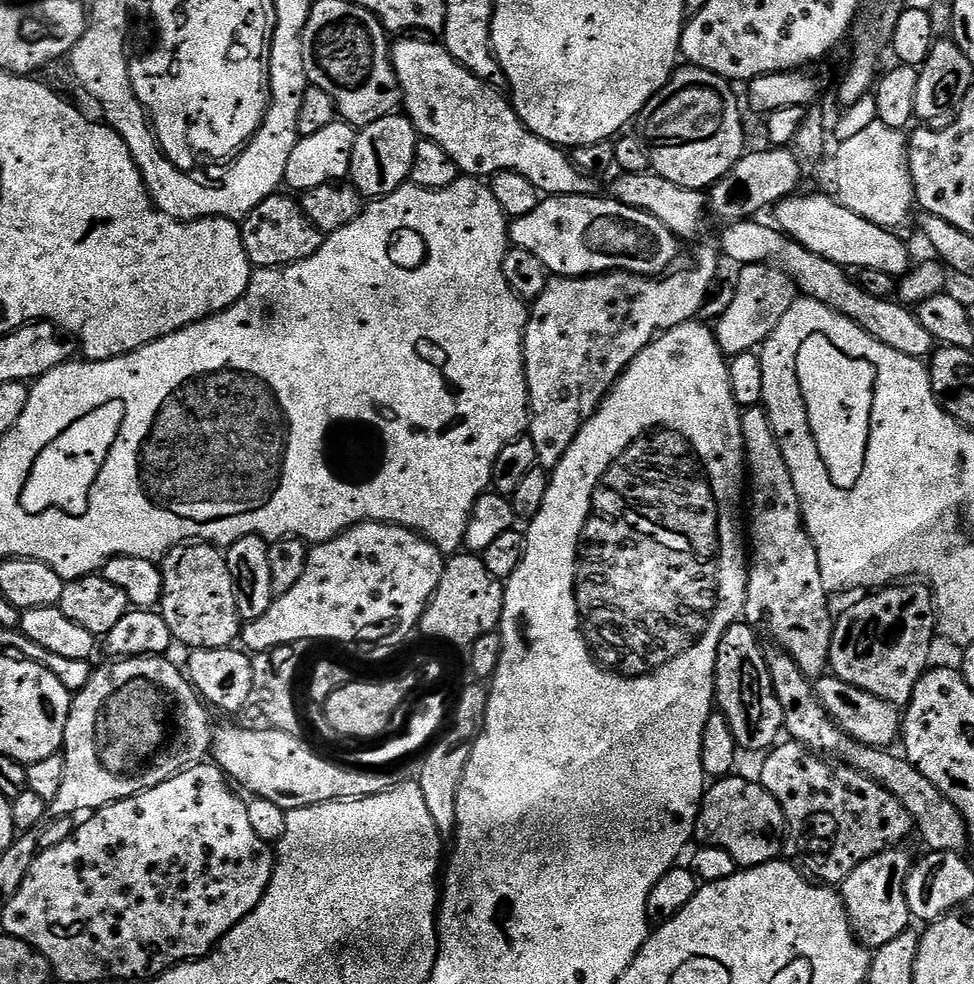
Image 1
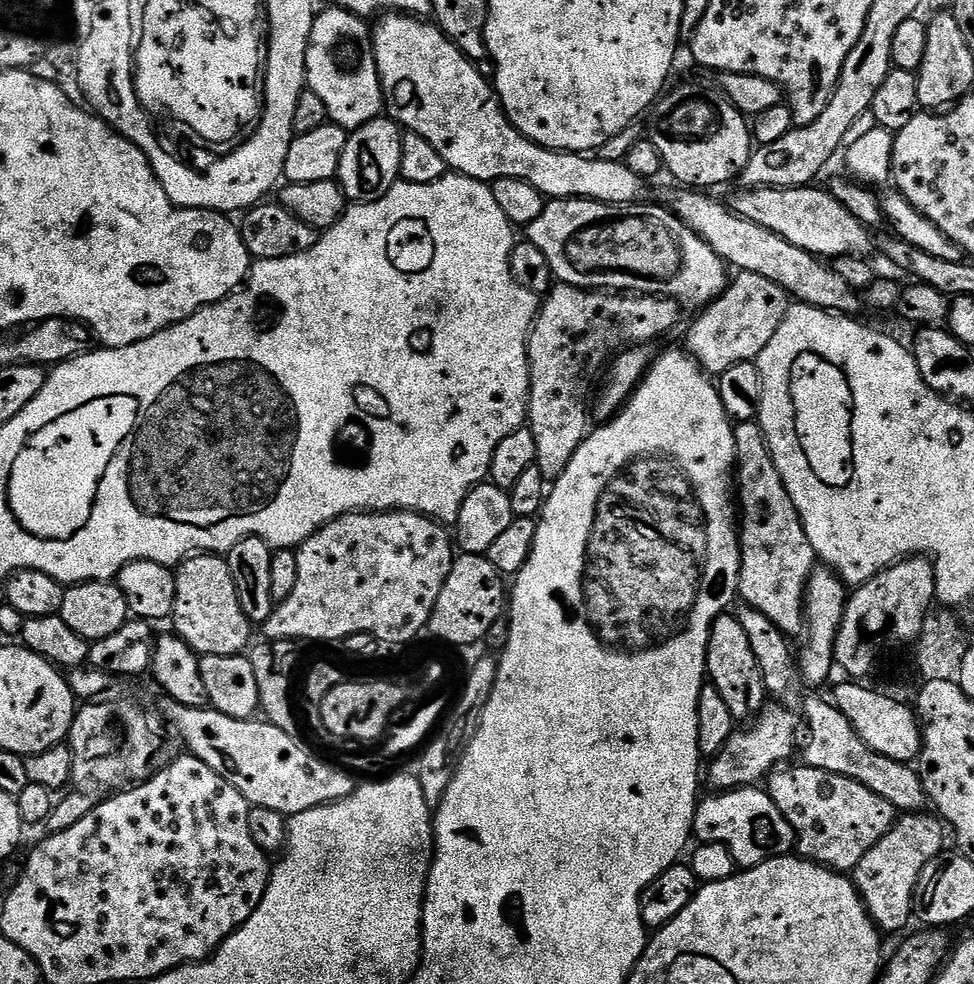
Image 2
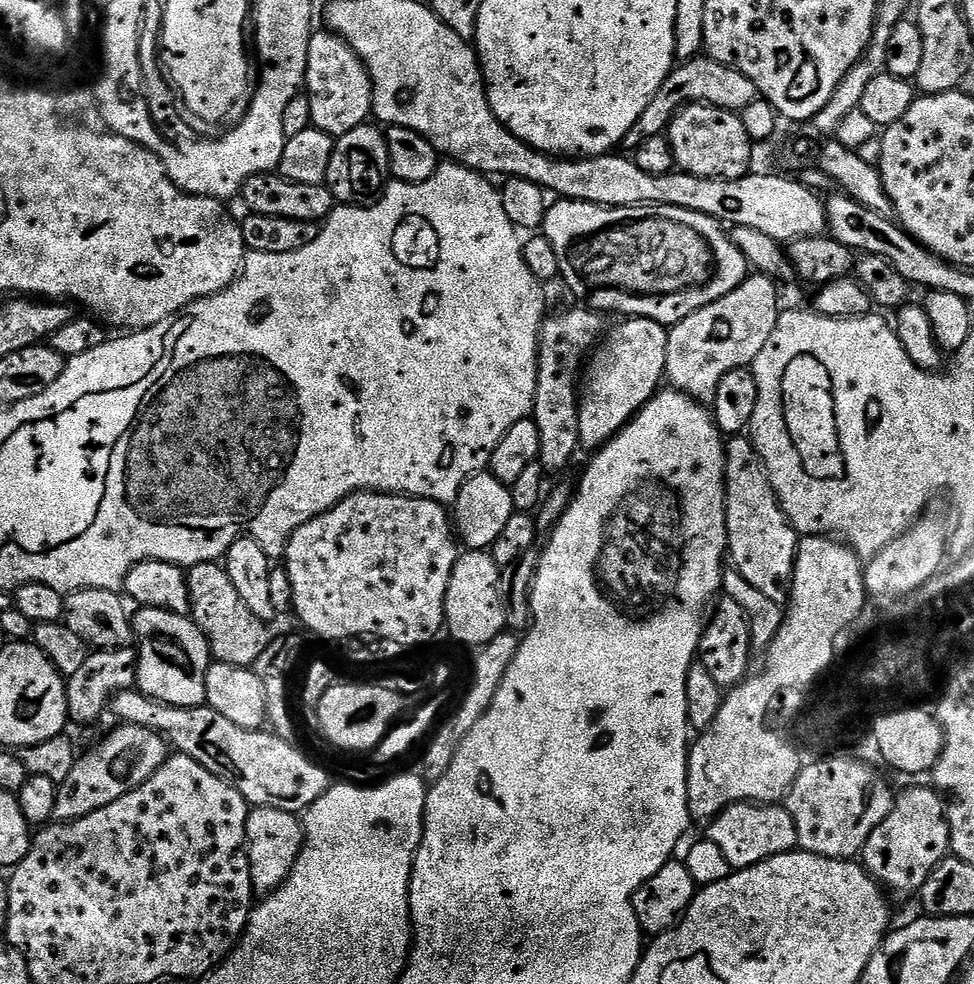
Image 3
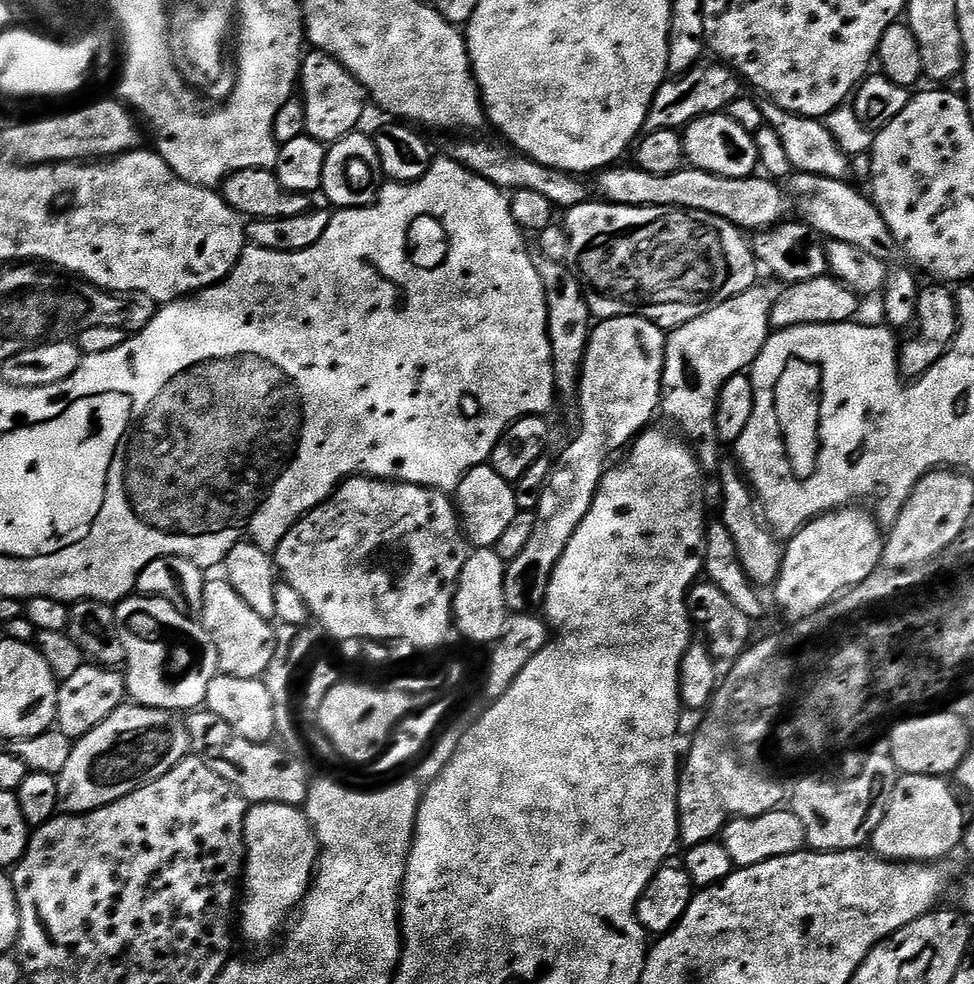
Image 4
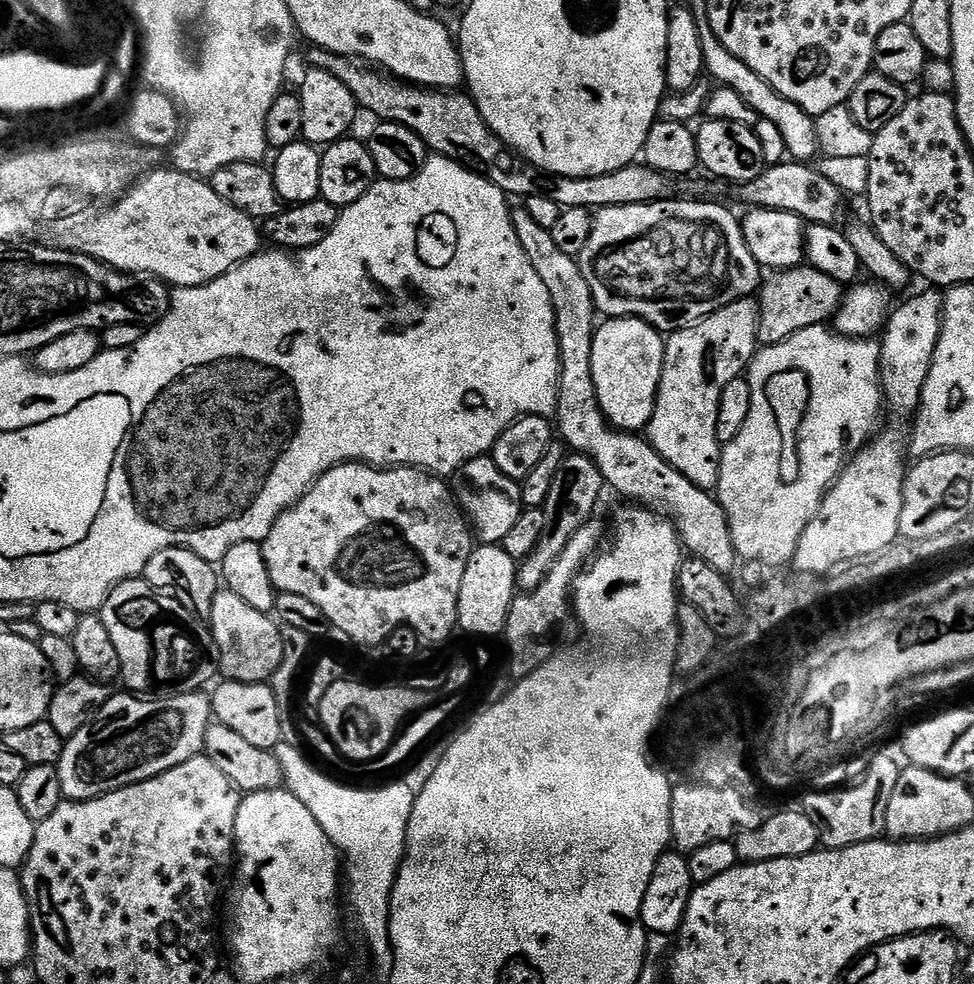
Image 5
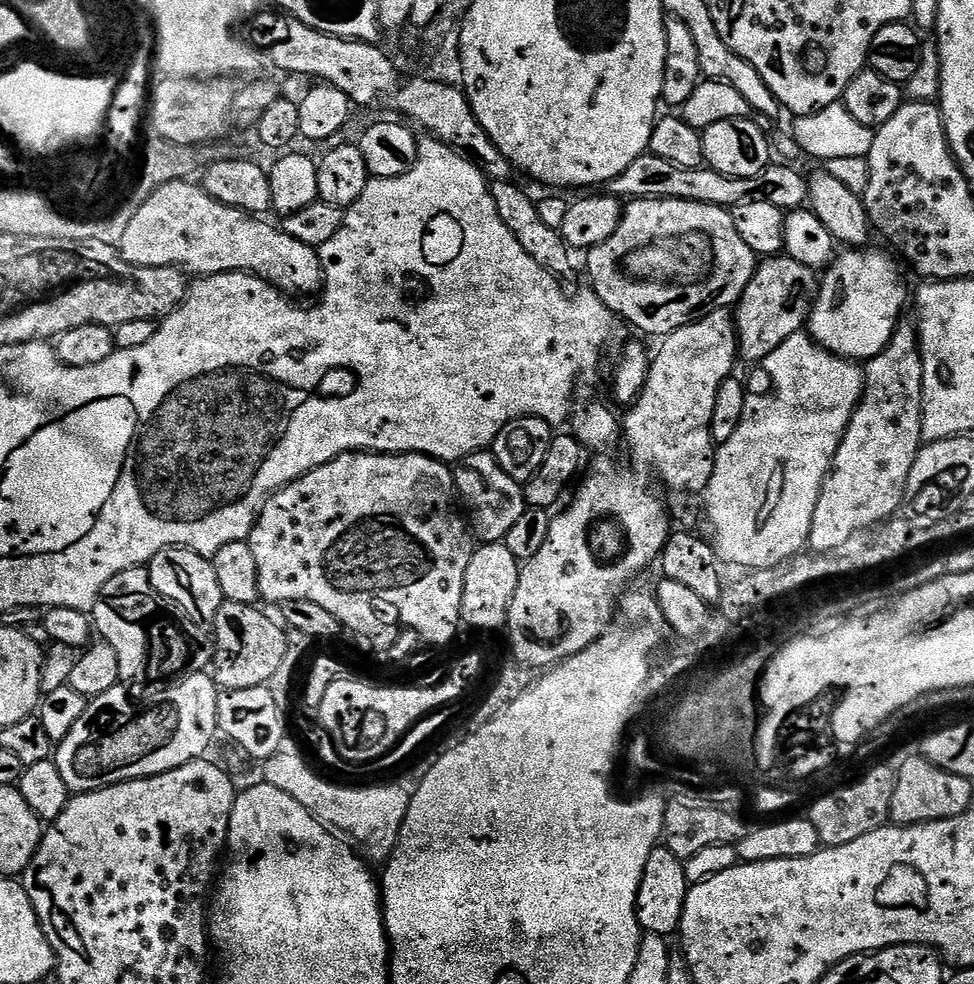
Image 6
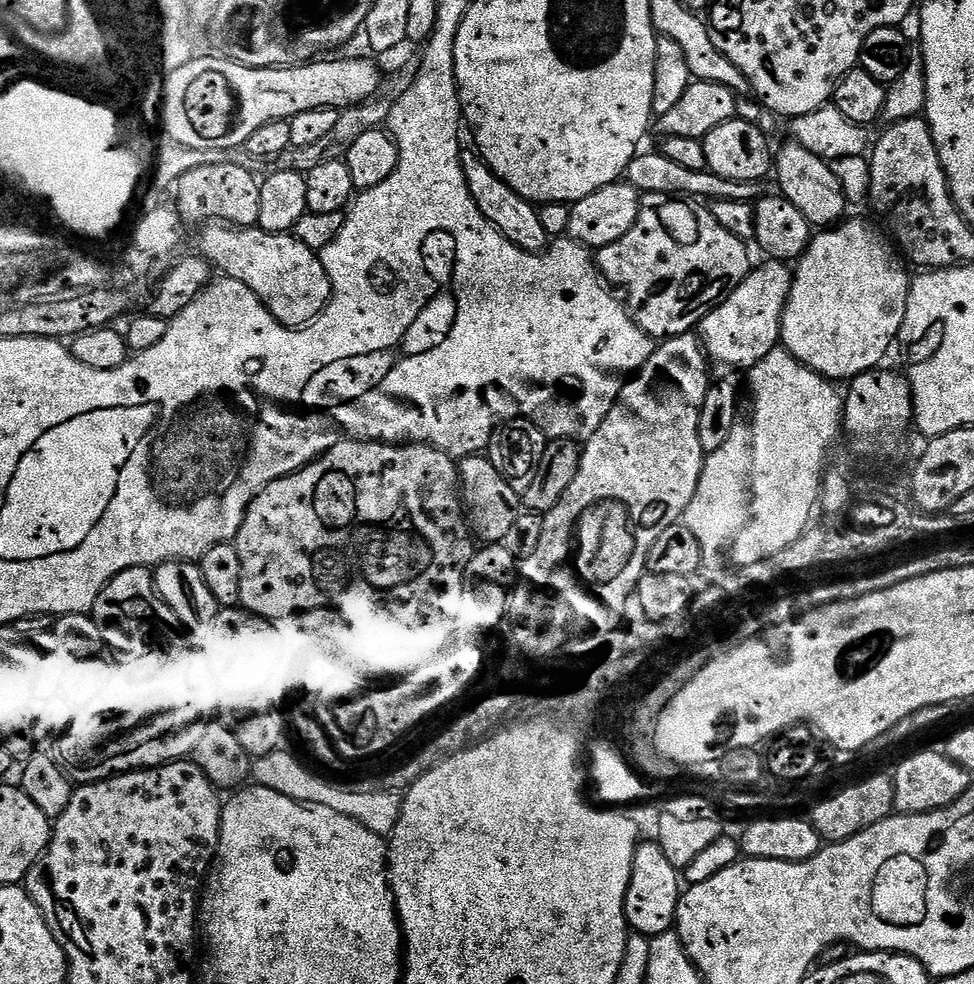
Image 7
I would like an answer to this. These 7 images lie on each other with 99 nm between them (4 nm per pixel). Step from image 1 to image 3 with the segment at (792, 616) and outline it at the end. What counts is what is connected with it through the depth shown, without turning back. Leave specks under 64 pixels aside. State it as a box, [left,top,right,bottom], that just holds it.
[724,434,798,605]

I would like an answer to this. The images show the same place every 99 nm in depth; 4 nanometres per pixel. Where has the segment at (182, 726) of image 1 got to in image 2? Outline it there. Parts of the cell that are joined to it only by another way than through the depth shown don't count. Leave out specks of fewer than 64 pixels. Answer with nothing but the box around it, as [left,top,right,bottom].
[67,700,178,790]

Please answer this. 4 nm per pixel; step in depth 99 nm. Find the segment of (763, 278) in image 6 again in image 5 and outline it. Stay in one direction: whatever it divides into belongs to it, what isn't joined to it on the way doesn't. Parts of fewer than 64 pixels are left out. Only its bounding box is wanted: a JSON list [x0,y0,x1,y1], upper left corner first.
[758,266,845,346]

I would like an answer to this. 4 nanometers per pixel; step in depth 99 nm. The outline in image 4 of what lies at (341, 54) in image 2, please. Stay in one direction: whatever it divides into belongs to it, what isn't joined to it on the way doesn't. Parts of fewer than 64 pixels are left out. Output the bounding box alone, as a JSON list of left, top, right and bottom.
[299,50,366,146]

